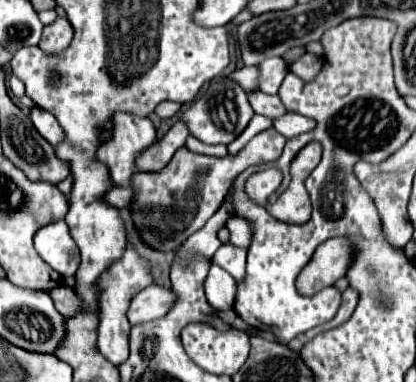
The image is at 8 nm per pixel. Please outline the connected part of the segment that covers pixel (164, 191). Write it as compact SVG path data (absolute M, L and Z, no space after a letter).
M272 127L256 135L240 153L226 157L210 157L192 153L186 147L178 149L172 161L158 173L138 173L132 179L132 189L136 191L132 203L132 217L140 231L140 237L158 251L176 251L194 231L198 231L222 205L232 179L250 165L274 163L282 149L286 137L282 137Z

